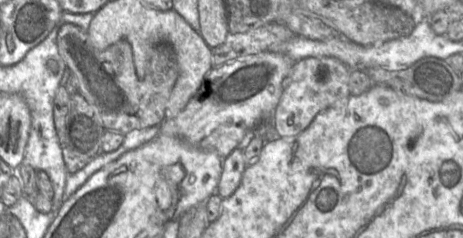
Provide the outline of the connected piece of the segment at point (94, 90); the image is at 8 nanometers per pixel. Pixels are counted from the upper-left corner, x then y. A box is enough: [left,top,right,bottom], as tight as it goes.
[57,24,178,134]

